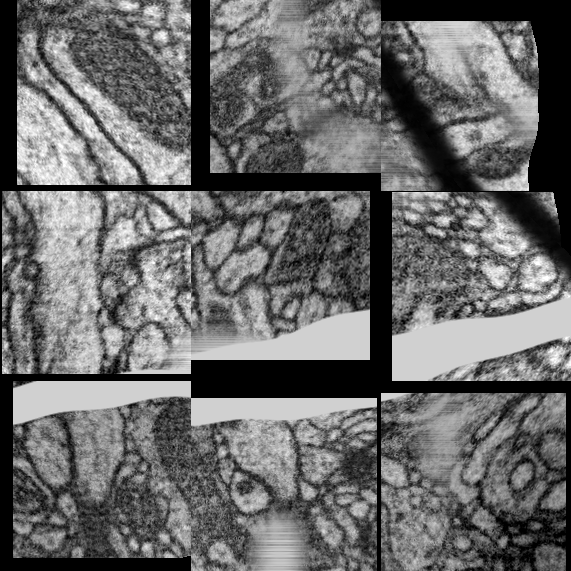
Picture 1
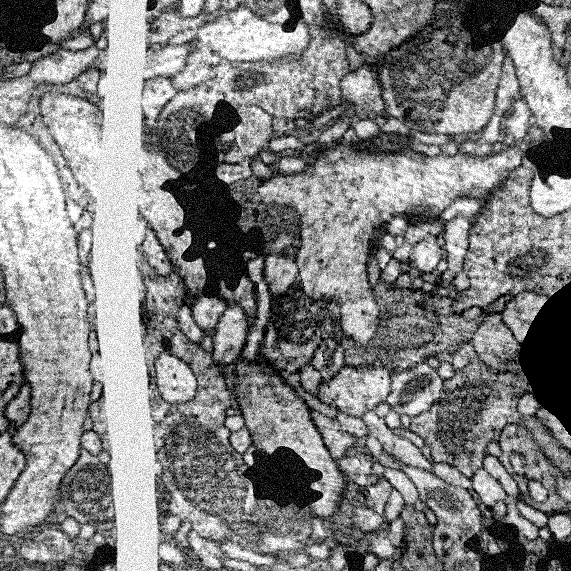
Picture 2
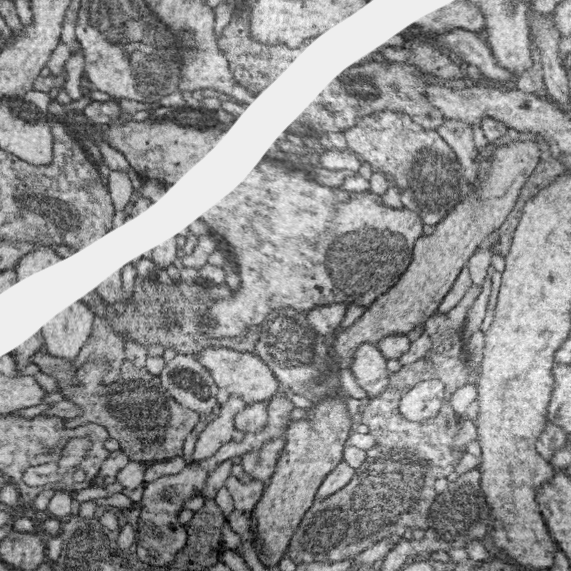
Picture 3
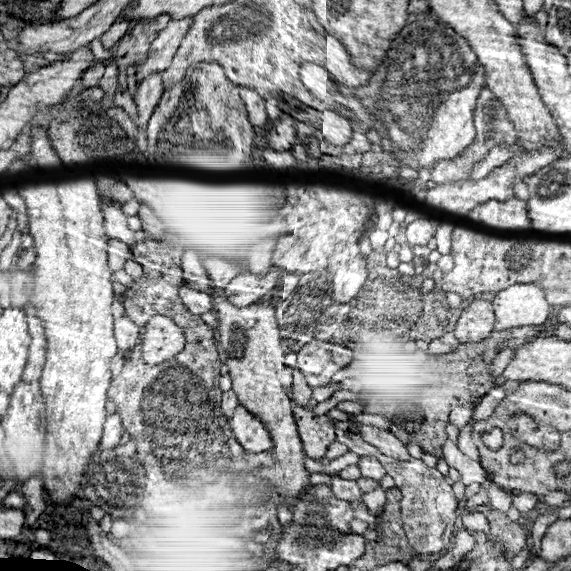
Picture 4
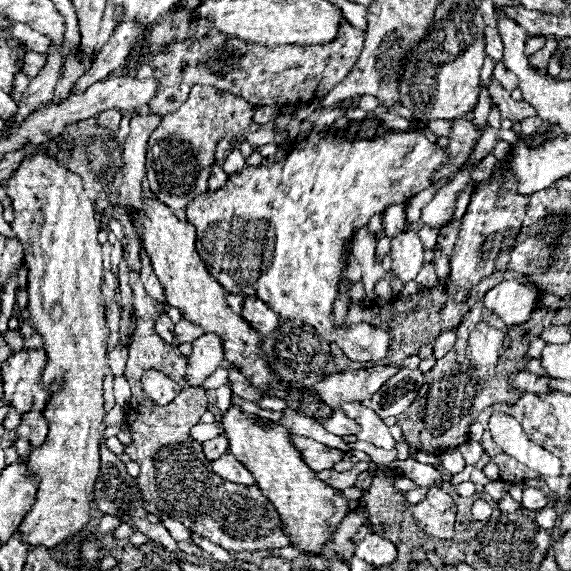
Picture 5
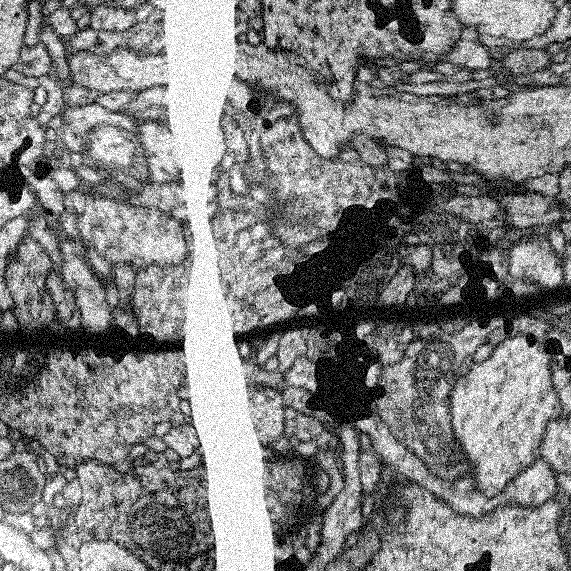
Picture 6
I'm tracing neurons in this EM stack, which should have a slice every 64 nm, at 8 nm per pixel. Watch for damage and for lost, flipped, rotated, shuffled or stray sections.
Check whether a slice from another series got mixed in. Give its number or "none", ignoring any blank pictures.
6

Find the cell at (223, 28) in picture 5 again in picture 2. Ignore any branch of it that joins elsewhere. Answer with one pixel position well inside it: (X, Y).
(239, 37)

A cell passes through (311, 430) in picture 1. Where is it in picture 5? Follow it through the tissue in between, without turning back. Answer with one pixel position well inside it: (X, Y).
(339, 426)

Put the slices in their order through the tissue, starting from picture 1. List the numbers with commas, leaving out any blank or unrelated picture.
1, 4, 2, 3, 5

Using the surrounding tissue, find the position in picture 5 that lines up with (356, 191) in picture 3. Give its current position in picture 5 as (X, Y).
(255, 169)

